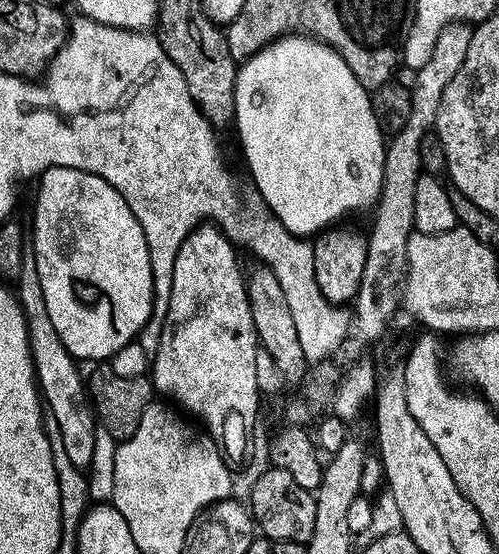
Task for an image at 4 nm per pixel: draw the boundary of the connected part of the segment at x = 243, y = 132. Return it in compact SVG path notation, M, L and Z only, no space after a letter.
M280 35L269 42L264 49L256 51L238 66L235 75L235 120L234 128L239 128L239 141L243 144L243 157L247 160L250 176L262 197L262 204L269 213L276 217L290 233L299 238L310 238L328 227L334 226L342 217L350 213L359 213L362 209L370 210L379 203L379 192L383 190L383 168L387 158L387 145L381 122L375 115L371 105L371 93L368 88L358 81L357 76L350 70L345 59L325 41L320 41L310 35Z

